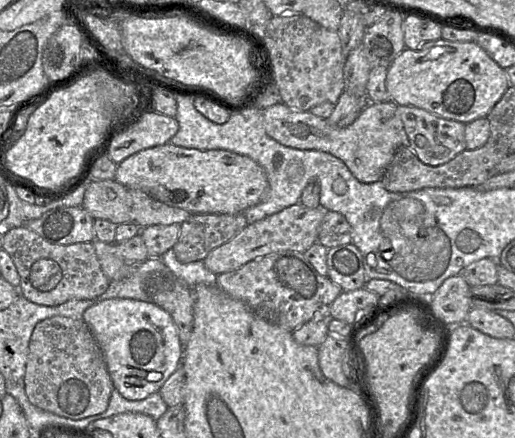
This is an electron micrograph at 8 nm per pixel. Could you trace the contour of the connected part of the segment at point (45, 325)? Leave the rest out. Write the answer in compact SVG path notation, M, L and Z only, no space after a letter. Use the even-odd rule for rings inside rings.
M53 316L38 322L29 342L25 393L34 406L73 420L100 414L114 389L104 357L82 320Z

